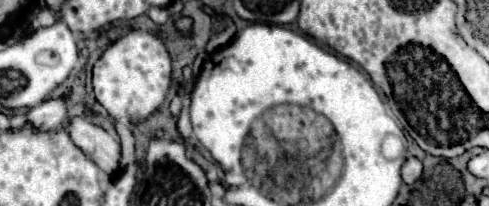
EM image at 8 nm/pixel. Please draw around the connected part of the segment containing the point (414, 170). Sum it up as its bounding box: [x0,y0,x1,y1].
[402,156,422,184]

